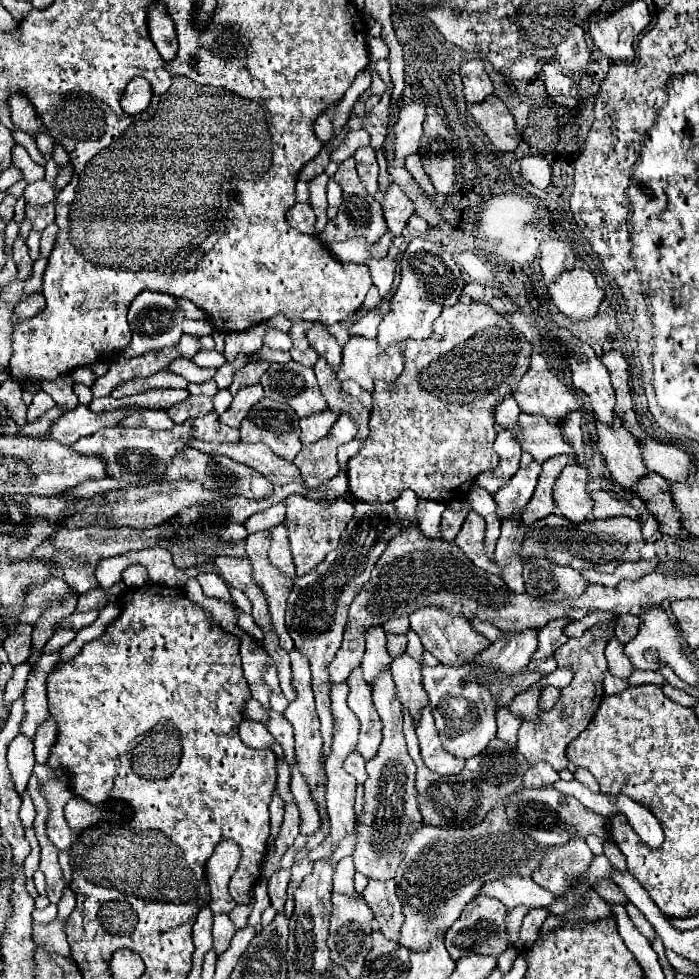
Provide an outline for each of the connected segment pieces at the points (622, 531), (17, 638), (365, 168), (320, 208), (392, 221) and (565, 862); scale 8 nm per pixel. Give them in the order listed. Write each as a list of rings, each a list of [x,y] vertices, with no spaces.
[[[548,515],[536,521],[528,529],[520,555],[524,559],[532,555],[542,555],[548,557],[552,563],[570,565],[572,569],[578,571],[596,569],[612,573],[624,561],[638,561],[644,543],[646,541],[642,537],[642,523],[638,519],[610,517],[610,519],[592,519],[592,521],[586,519],[582,523],[572,523],[562,515]]]
[[[20,625],[20,627],[16,627],[14,635],[6,637],[4,649],[8,651],[10,663],[18,665],[30,657],[30,647],[32,647],[30,637],[32,637],[32,625]]]
[[[370,163],[370,165],[358,165],[358,175],[362,179],[362,183],[366,185],[370,195],[378,193],[378,163]]]
[[[320,173],[318,177],[314,177],[310,181],[310,203],[316,211],[316,229],[324,231],[324,227],[328,225],[328,217],[326,217],[326,183],[330,181],[330,177],[326,173]]]
[[[392,183],[388,187],[388,191],[384,193],[382,209],[384,209],[388,229],[394,235],[400,235],[402,229],[406,227],[410,215],[414,215],[414,203],[404,195],[404,191],[400,191],[398,183]]]
[[[572,839],[562,847],[550,847],[544,851],[542,865],[532,873],[532,879],[562,897],[574,889],[586,875],[594,855],[584,839]]]

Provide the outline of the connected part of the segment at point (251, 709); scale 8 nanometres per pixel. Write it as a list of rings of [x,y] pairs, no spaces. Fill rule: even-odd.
[[[250,697],[248,701],[246,701],[246,707],[244,707],[244,713],[246,713],[246,717],[248,719],[254,719],[254,721],[262,721],[262,723],[266,723],[266,719],[268,719],[268,715],[266,715],[266,709],[254,699],[254,697]]]

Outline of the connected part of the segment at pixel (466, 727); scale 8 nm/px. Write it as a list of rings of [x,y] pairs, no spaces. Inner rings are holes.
[[[440,663],[436,667],[422,669],[422,683],[430,697],[440,741],[450,755],[462,761],[480,755],[496,737],[496,697],[482,687],[482,681],[484,677],[474,677],[468,665],[448,667]]]

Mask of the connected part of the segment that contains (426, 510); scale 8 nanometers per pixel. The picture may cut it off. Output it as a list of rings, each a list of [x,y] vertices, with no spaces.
[[[419,500],[419,527],[426,537],[440,537],[440,517],[447,506],[443,501]]]

